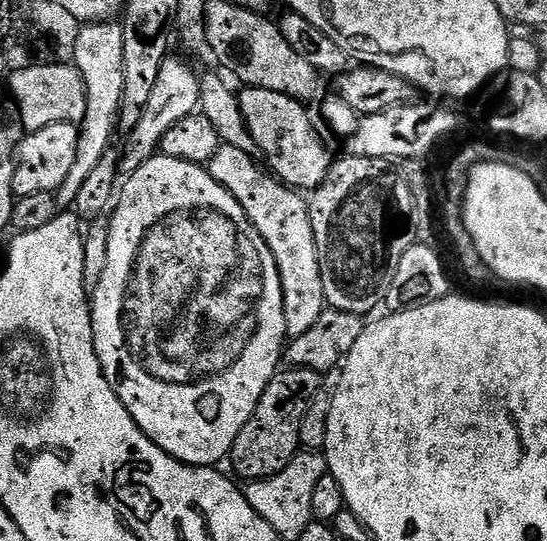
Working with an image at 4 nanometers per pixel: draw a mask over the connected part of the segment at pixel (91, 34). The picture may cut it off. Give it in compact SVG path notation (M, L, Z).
M120 21L90 22L82 25L71 52L71 62L85 78L86 115L79 123L79 152L75 152L75 164L63 184L55 191L58 207L72 207L83 182L91 178L91 174L102 169L105 153L109 150L109 141L113 138L113 129L118 129L121 104L124 102L123 80L125 64L123 62L124 25Z

